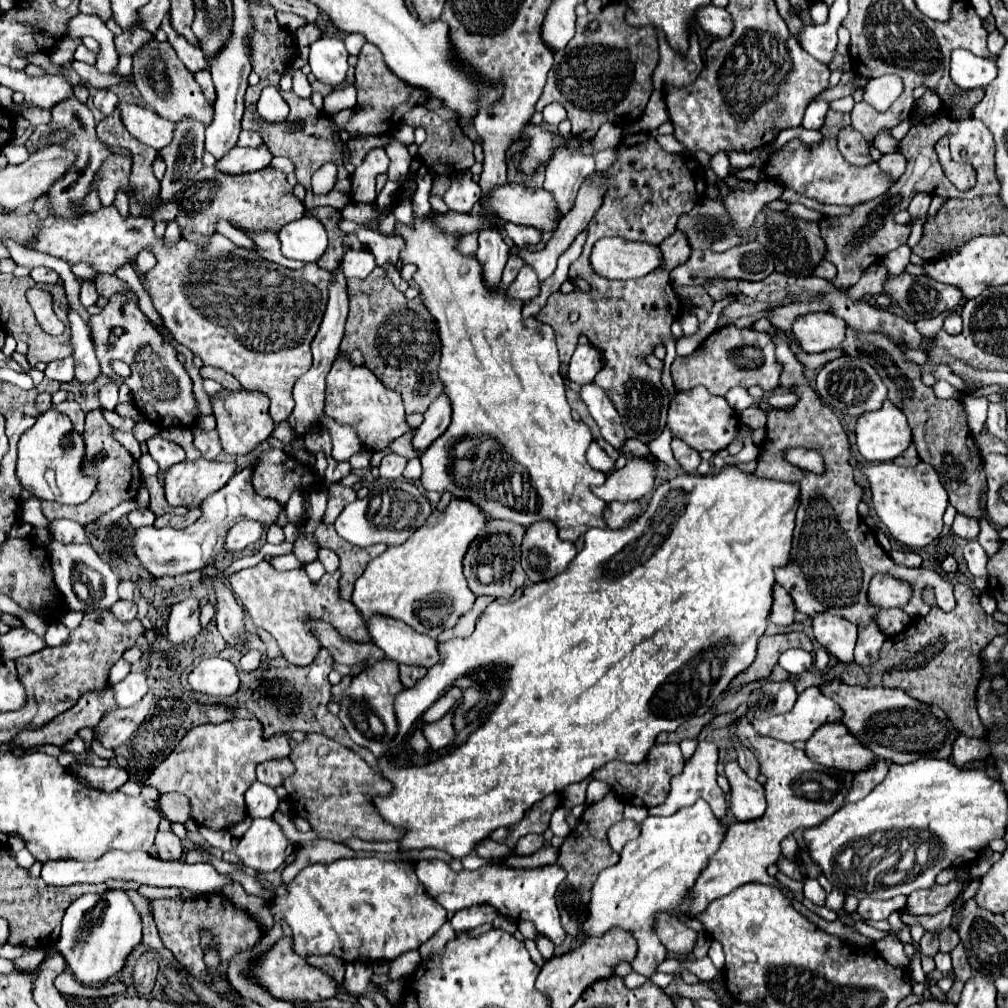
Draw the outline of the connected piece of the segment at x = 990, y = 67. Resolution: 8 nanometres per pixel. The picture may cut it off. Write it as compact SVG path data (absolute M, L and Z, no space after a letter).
M954 50L950 76L962 90L986 88L996 78L996 62L972 56L968 50Z

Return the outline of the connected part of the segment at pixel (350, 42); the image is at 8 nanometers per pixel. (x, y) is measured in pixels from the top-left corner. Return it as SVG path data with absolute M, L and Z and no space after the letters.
M348 34L346 38L344 38L344 44L346 44L346 50L348 50L348 54L350 56L356 56L358 52L360 52L360 48L364 46L364 36L362 34Z

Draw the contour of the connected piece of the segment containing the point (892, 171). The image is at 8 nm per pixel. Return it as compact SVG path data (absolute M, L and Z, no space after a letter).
M892 152L892 154L882 154L880 158L880 168L884 172L888 172L892 176L892 180L898 180L906 168L906 160L900 152Z

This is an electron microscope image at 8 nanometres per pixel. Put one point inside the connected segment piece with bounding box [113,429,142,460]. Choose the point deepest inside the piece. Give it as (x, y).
(127, 439)

